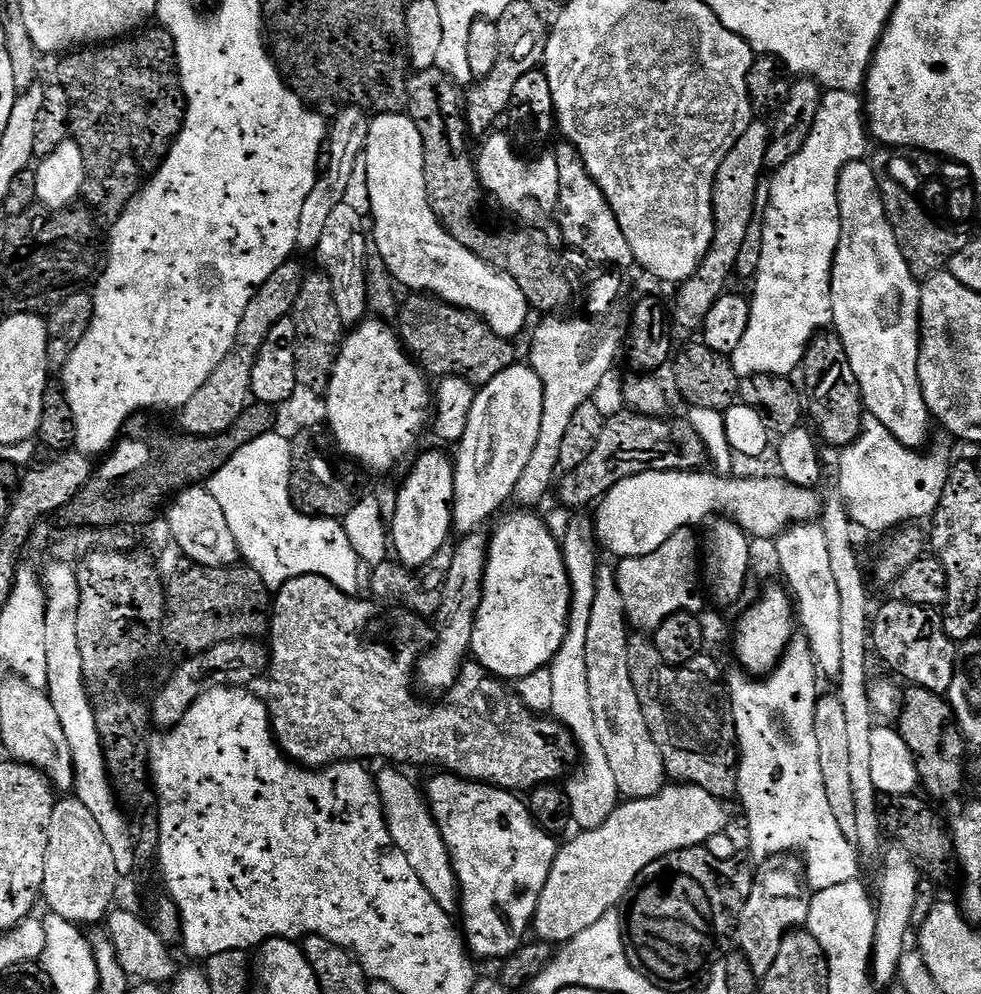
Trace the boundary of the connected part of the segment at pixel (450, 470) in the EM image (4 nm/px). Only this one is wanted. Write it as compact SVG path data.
M426 452L413 466L408 478L398 492L394 514L390 516L390 544L394 554L397 554L399 565L409 570L420 570L433 563L440 550L452 535L452 503L455 501L455 465L450 456L442 452Z

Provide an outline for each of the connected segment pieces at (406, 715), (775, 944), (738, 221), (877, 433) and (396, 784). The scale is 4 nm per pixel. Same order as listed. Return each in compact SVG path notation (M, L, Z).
M302 576L296 577L293 580L286 582L279 591L275 593L274 603L270 609L270 637L272 636L272 644L270 643L270 677L272 676L272 700L270 699L270 719L272 721L272 727L274 729L274 735L276 737L277 744L280 745L280 751L284 753L285 756L288 757L289 760L303 766L306 768L310 768L313 770L319 770L321 768L327 768L330 764L335 764L337 762L368 762L368 759L371 756L389 756L389 761L395 762L397 765L405 766L404 764L437 764L440 768L449 768L452 773L457 777L463 778L465 780L471 780L473 782L487 782L497 788L503 788L505 790L520 790L516 788L524 788L523 790L531 790L536 787L537 784L550 784L553 782L560 782L564 779L563 776L569 775L568 767L575 765L578 760L578 745L575 737L573 736L571 730L567 728L564 724L560 723L559 720L555 718L549 718L544 714L534 714L530 709L527 708L517 696L516 692L513 691L511 687L505 681L501 680L499 676L492 675L491 672L488 672L481 664L475 662L465 663L464 667L460 670L460 677L456 680L456 685L452 687L452 689L443 697L444 700L441 702L437 708L431 708L428 704L423 704L422 701L419 700L418 697L412 693L412 680L414 684L414 677L418 672L418 665L420 662L420 657L423 653L427 652L429 648L432 647L434 643L434 628L432 628L427 619L418 615L418 613L414 613L405 606L399 606L399 608L387 608L387 603L380 602L377 603L375 599L367 598L368 600L358 600L355 595L348 595L344 593L342 590L338 588L338 586L334 586L330 581L327 581L326 578L318 577L318 576Z
M778 871L774 882L774 890L782 896L767 896L766 893L755 891L744 908L744 915L737 927L736 942L741 953L746 956L758 978L763 978L772 964L776 962L780 946L786 935L794 929L807 925L810 900L805 896L788 896L792 889L802 882L801 877L792 876L791 872Z
M753 122L749 128L743 129L737 135L736 141L732 143L732 149L730 154L726 154L726 158L722 158L722 166L718 170L716 175L716 185L714 186L714 222L716 223L716 233L712 239L712 245L710 250L706 254L706 258L700 263L700 269L694 273L690 279L684 281L679 285L678 291L680 292L676 296L676 316L674 312L674 320L681 324L684 328L696 328L699 329L707 320L710 310L716 307L716 301L721 296L725 295L726 289L724 288L728 284L728 279L733 279L734 269L738 262L738 252L742 250L742 244L746 239L747 231L750 227L750 222L753 216L757 215L756 208L754 206L756 195L762 185L762 179L760 175L766 172L766 161L768 158L768 141L770 139L769 125L760 124L760 122Z
M872 417L866 418L863 422L863 430L854 443L848 444L839 453L840 474L838 476L838 491L841 493L844 503L851 518L865 533L882 534L891 533L902 525L918 522L916 520L929 519L936 512L941 504L942 491L949 481L949 474L952 473L954 457L952 457L953 439L944 436L938 439L925 451L921 452L908 448L895 438L889 428L883 426L882 422Z
M396 766L384 768L375 777L374 783L380 792L380 805L384 808L384 820L388 823L390 838L406 854L406 862L414 866L414 874L422 878L422 886L430 890L430 898L442 906L449 914L455 913L460 906L460 883L452 865L452 855L442 838L442 830L432 817L432 810L426 803L423 791L416 789L416 784L408 776L403 776L401 769Z

